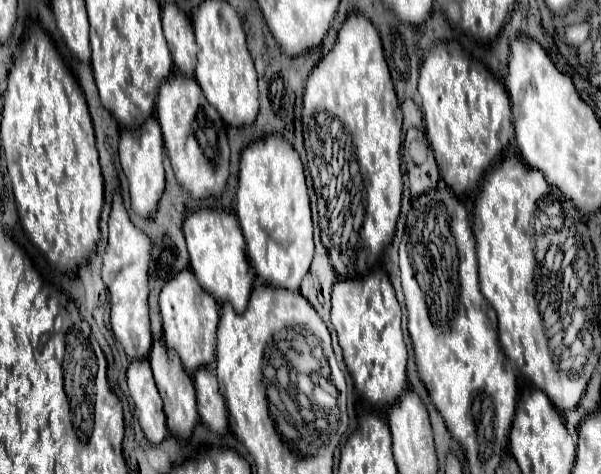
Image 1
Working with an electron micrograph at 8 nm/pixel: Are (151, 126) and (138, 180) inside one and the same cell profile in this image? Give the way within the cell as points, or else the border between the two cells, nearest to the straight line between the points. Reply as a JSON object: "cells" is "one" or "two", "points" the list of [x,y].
{"cells":"one","points":[[145,151]]}

